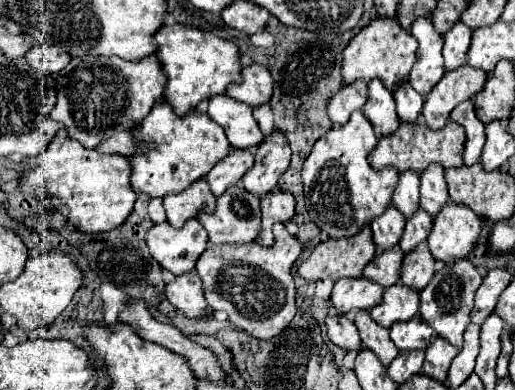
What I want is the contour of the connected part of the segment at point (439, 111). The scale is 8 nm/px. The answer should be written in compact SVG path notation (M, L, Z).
M461 66L461 70L447 72L441 82L435 86L433 94L429 94L423 106L423 120L431 130L439 130L447 124L451 110L471 100L477 92L481 92L487 74L483 70L473 70L471 66Z

